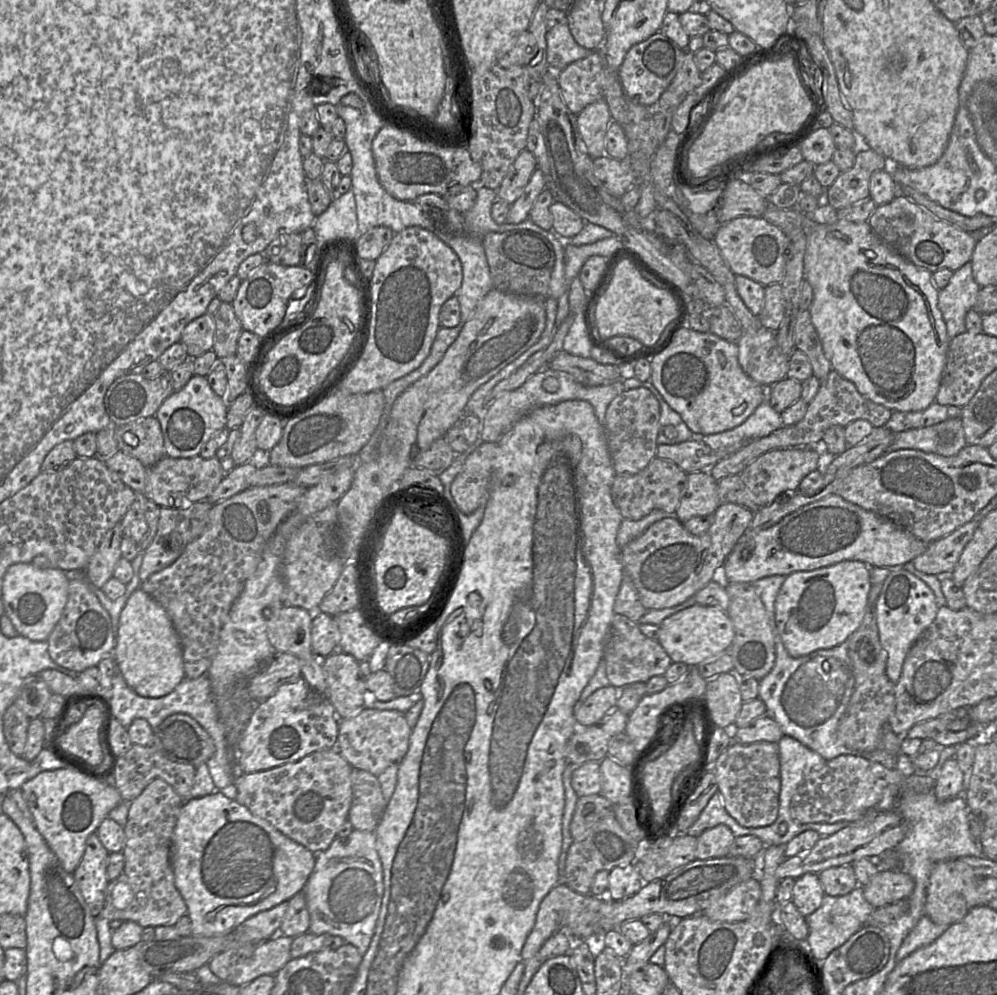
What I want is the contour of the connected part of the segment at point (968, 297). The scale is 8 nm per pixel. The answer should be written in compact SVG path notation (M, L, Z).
M970 261L955 270L949 283L939 290L938 308L946 324L949 340L967 330L965 326L965 316L970 309L975 308L979 290L980 286L973 278L972 264Z

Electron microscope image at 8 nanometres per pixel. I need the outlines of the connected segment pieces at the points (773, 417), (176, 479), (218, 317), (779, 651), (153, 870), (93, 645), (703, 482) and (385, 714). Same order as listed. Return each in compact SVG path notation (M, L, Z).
M765 400L739 426L721 433L697 438L712 449L719 449L738 443L745 445L752 440L770 435L782 426L780 414Z
M200 455L190 458L164 456L151 467L147 467L146 487L143 494L160 507L184 507L206 500L224 478L220 460L215 456L204 459Z
M221 302L213 315L216 332L212 351L218 359L223 359L237 354L237 342L242 332L231 303Z
M773 575L752 582L768 616L768 624L774 638L775 663L771 671L760 680L758 697L765 703L766 715L774 719L783 734L790 736L826 760L839 755L857 755L895 769L898 755L885 748L859 752L838 743L836 730L844 715L854 690L854 675L848 655L848 639L830 649L814 651L799 658L791 657L786 651L775 624L775 600L786 576Z
M156 778L144 788L136 799L129 803L127 823L123 827L125 833L125 845L122 850L125 860L124 868L116 879L108 882L105 904L100 915L102 918L109 921L133 921L142 928L146 928L174 926L186 914L187 906L175 886L174 873L170 863L172 835L183 802L184 799L168 783Z
M87 578L69 581L67 603L46 641L52 661L77 673L97 666L104 655L113 653L114 634L110 615L92 591Z
M708 471L688 474L675 517L684 523L692 517L713 514L719 507L717 482Z
M362 708L356 714L340 719L335 749L353 768L380 775L390 765L399 764L408 751L412 728L404 714L397 710Z

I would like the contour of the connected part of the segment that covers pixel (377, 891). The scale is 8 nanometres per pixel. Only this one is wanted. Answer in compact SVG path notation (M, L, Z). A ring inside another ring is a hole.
M353 829L347 837L336 837L330 846L316 855L315 865L302 893L310 914L309 932L342 937L363 956L374 935L384 895L384 874L372 831Z

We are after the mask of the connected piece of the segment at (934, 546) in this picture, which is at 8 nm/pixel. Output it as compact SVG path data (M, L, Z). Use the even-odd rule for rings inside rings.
M972 519L949 535L934 541L928 545L924 553L910 563L916 570L928 575L937 575L942 572L952 573L979 522Z

